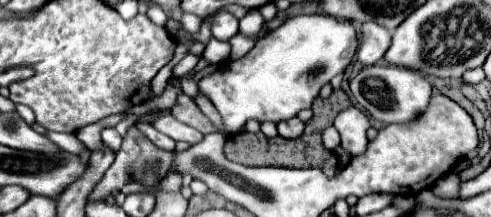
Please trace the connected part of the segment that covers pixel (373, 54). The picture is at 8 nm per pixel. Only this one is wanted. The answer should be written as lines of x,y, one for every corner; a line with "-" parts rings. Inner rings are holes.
374,21
364,23
362,25
362,39
360,39
360,47
356,53
356,59
362,65
372,65
378,63
384,53
390,47
390,31
386,31
384,27
376,25

